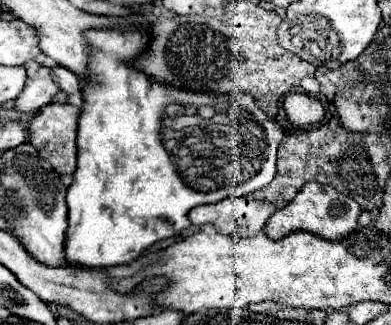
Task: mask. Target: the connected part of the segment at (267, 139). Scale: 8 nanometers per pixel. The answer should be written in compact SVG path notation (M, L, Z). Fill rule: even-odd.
M88 30L84 34L90 42L92 60L88 64L90 80L84 82L84 110L78 120L78 168L74 172L74 182L68 188L66 204L68 204L68 230L64 240L64 256L68 262L84 268L110 268L128 260L136 260L142 252L146 252L152 244L178 236L182 230L192 226L188 212L200 204L220 202L228 196L248 196L264 186L268 186L276 174L276 150L284 138L284 130L276 120L270 120L252 100L248 94L228 94L228 96L214 96L214 94L196 94L188 90L172 90L166 88L142 72L136 72L132 66L126 66L126 58L132 60L148 46L148 34L144 30L136 32L114 32L114 30Z

